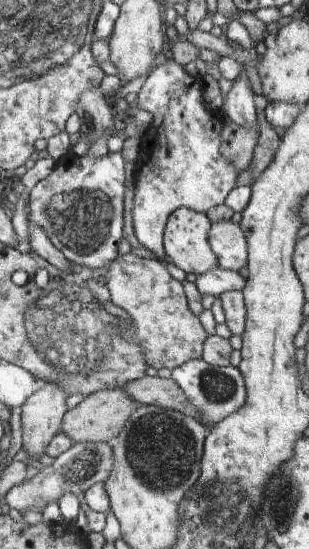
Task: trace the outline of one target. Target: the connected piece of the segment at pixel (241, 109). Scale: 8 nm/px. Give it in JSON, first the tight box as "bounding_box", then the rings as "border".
{"bounding_box":[224,70,257,129],"border":[[[244,70],[234,81],[234,85],[228,93],[224,106],[227,116],[232,123],[244,129],[253,129],[257,126],[257,112],[253,90]]]}

